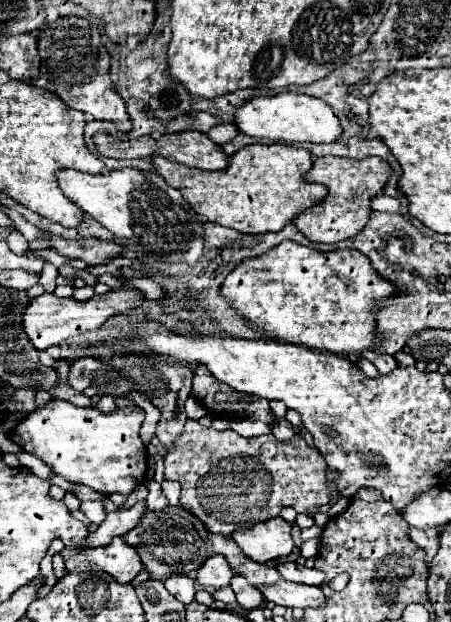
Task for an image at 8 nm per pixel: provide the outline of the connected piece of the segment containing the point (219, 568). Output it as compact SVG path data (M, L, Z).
M210 556L196 572L196 580L202 588L218 590L222 586L230 586L232 570L228 562L224 562L224 556Z

